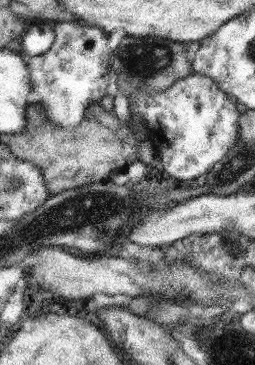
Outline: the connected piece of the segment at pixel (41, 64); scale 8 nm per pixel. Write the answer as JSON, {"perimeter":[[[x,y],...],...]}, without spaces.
{"perimeter":[[[66,21],[55,23],[53,33],[54,42],[44,54],[28,56],[20,51],[19,56],[27,63],[32,78],[34,103],[44,110],[48,122],[70,131],[82,121],[84,110],[106,95],[112,51],[108,48],[108,33],[100,27]]]}

